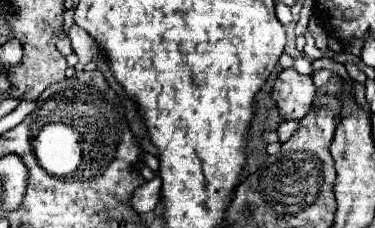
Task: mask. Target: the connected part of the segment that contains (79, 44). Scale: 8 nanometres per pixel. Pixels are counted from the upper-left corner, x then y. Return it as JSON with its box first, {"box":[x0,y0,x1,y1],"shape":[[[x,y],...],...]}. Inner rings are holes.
{"box":[68,25,102,77],"shape":[[[72,25],[70,27],[70,31],[68,31],[68,37],[70,37],[70,41],[72,41],[72,47],[74,47],[74,51],[76,51],[76,55],[78,55],[78,64],[75,66],[76,73],[74,77],[77,76],[77,74],[81,73],[84,70],[84,66],[88,63],[88,61],[96,61],[96,59],[100,59],[102,57],[102,53],[100,53],[100,49],[96,47],[96,43],[92,41],[92,37],[84,31],[84,29],[80,29],[78,25]]]}

